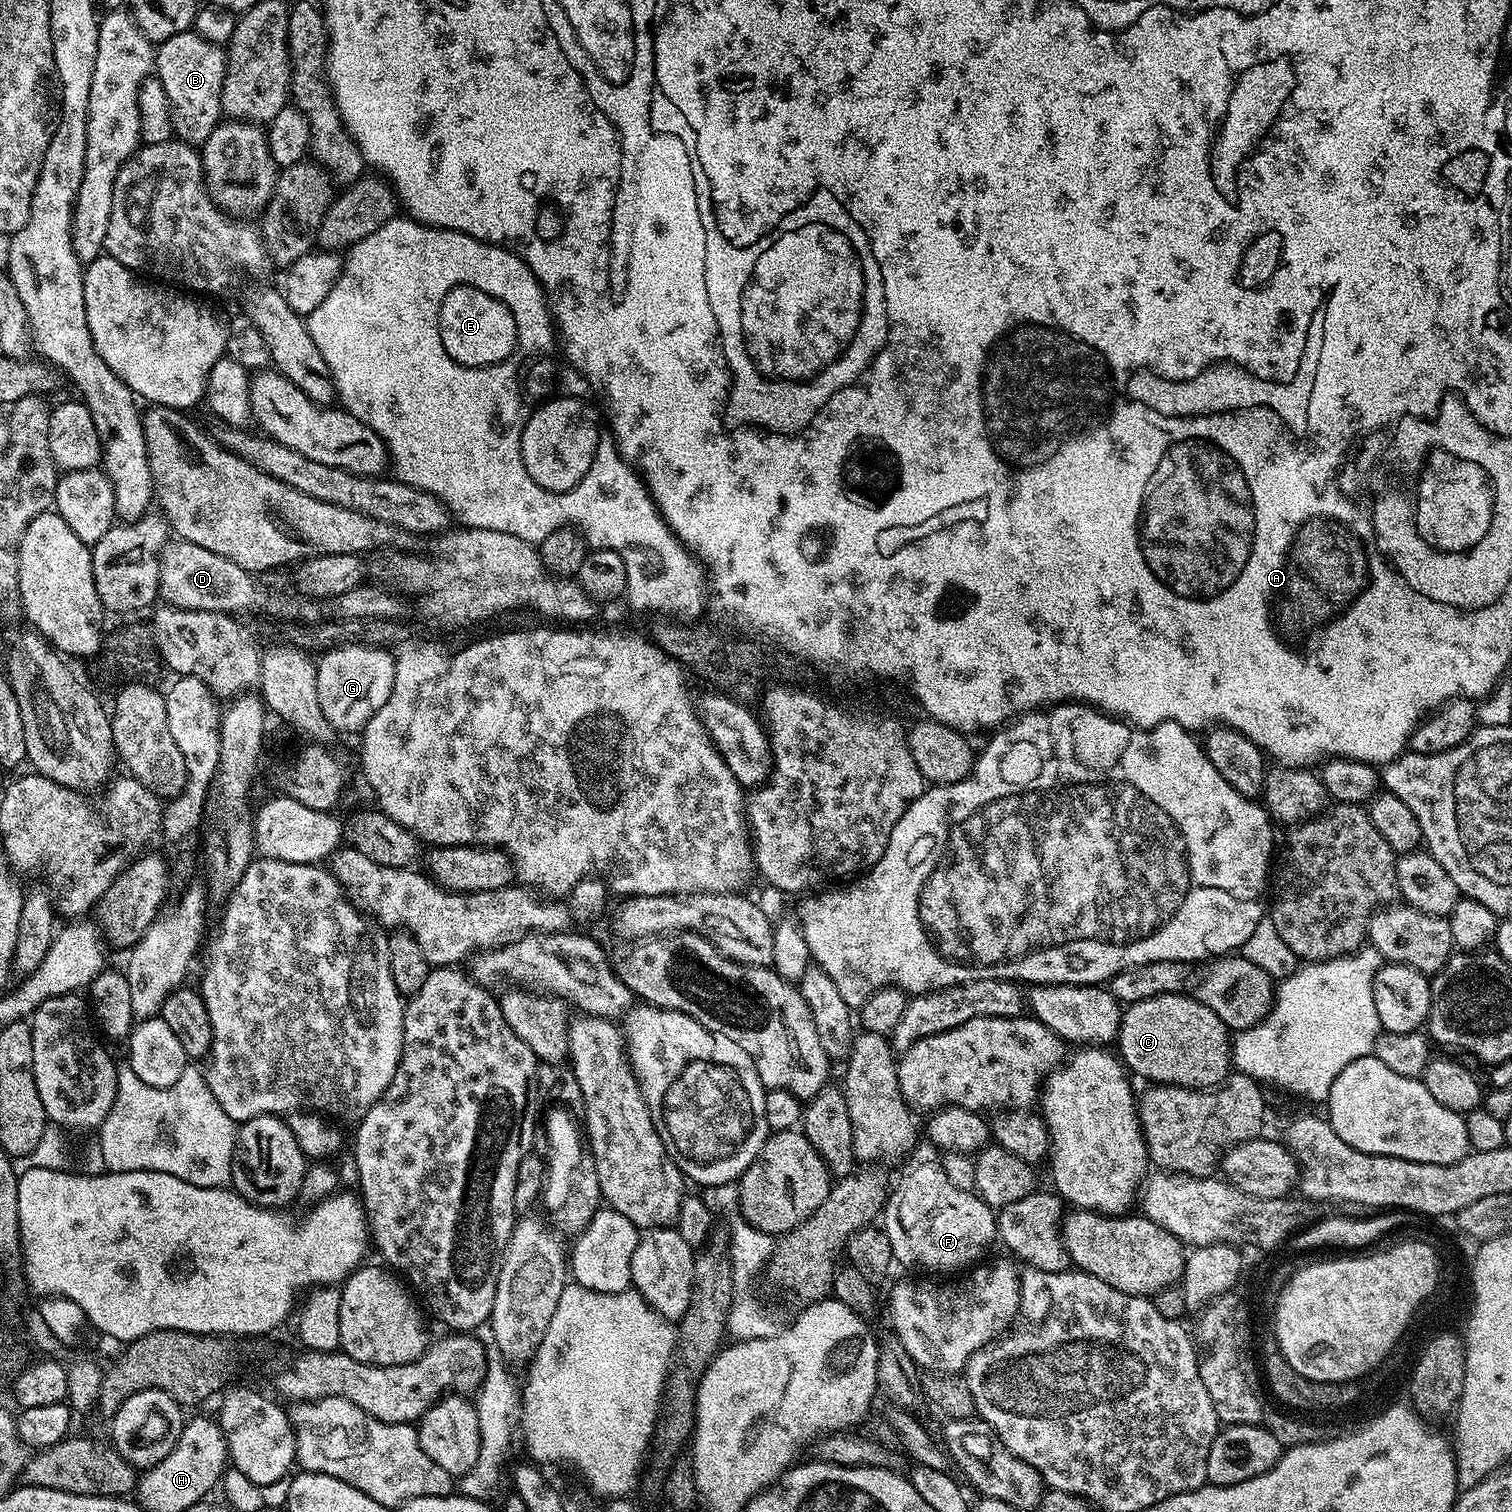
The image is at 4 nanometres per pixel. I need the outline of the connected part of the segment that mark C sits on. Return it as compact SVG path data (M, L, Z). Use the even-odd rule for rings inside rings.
M1167 992L1161 996L1139 1000L1136 1004L1129 1004L1124 1008L1124 1023L1118 1037L1118 1055L1126 1065L1129 1073L1137 1072L1145 1076L1152 1084L1177 1084L1180 1088L1218 1088L1228 1079L1233 1071L1232 1060L1233 1037L1230 1030L1195 995L1184 996L1180 992Z

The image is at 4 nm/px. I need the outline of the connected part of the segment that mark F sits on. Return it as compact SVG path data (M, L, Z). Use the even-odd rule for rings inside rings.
M928 1158L916 1163L904 1176L900 1184L893 1189L892 1193L888 1195L888 1201L884 1205L884 1211L882 1213L882 1229L885 1234L887 1234L890 1244L893 1250L893 1259L898 1263L904 1266L910 1266L912 1268L922 1268L924 1270L930 1270L932 1272L954 1272L960 1268L963 1270L969 1269L978 1263L981 1263L981 1260L986 1252L991 1248L992 1244L996 1244L999 1232L997 1230L996 1224L997 1213L995 1209L991 1208L989 1204L982 1199L979 1195L972 1191L971 1189L960 1188L946 1172L945 1168L936 1160Z

